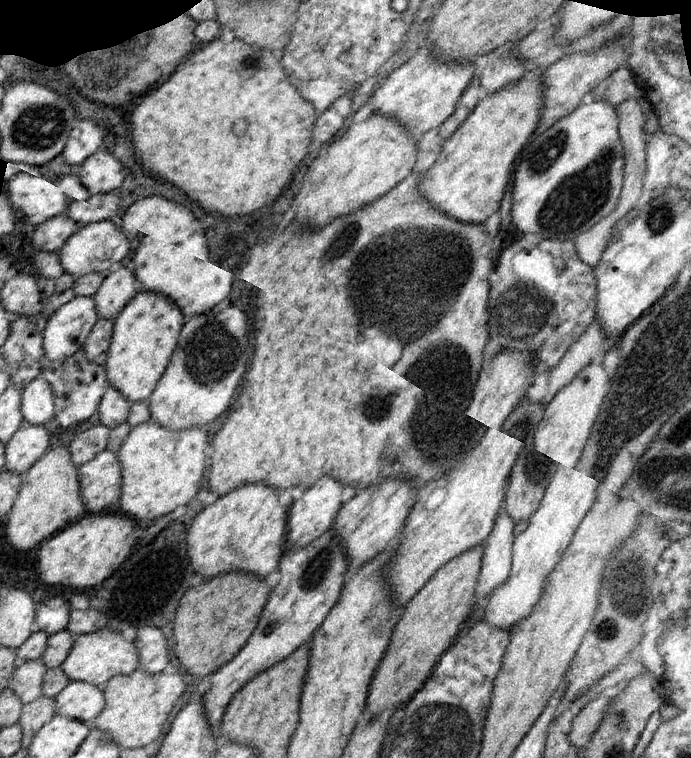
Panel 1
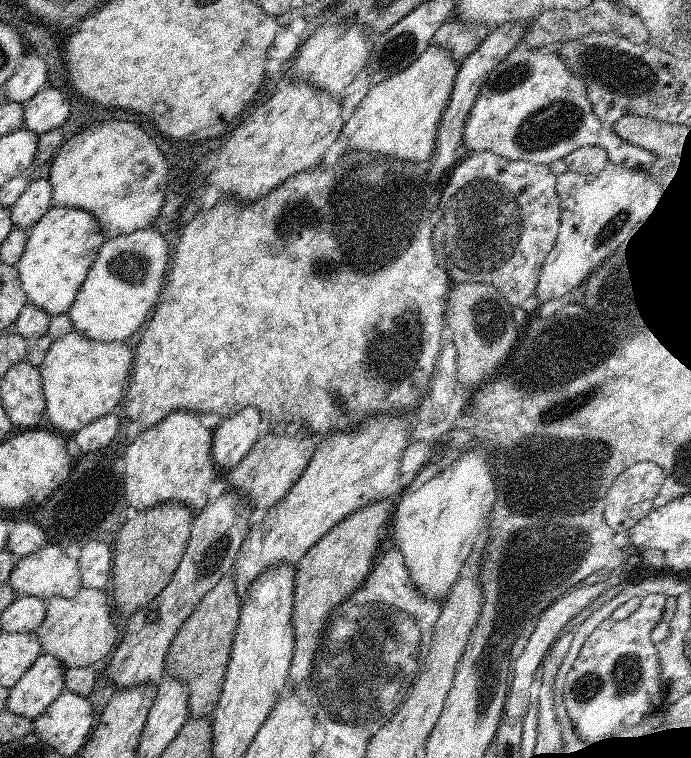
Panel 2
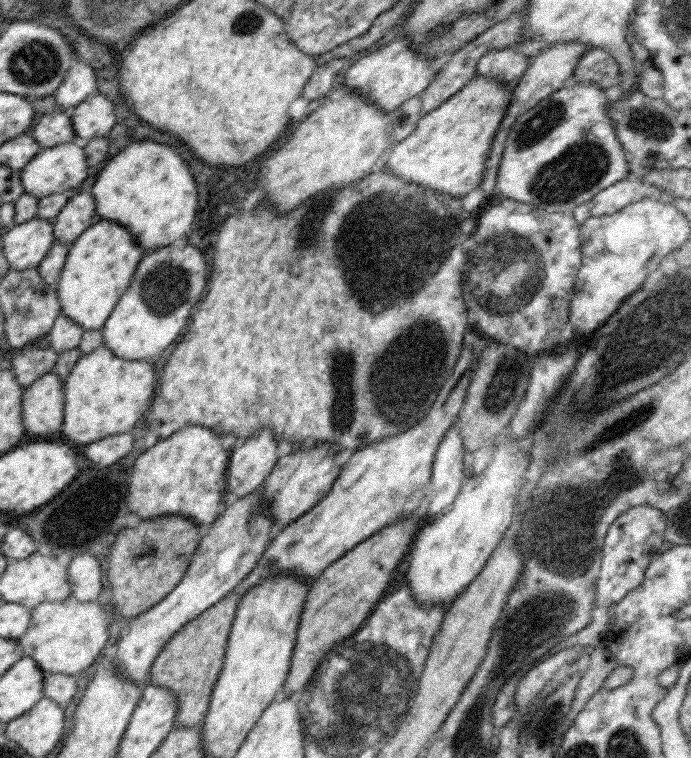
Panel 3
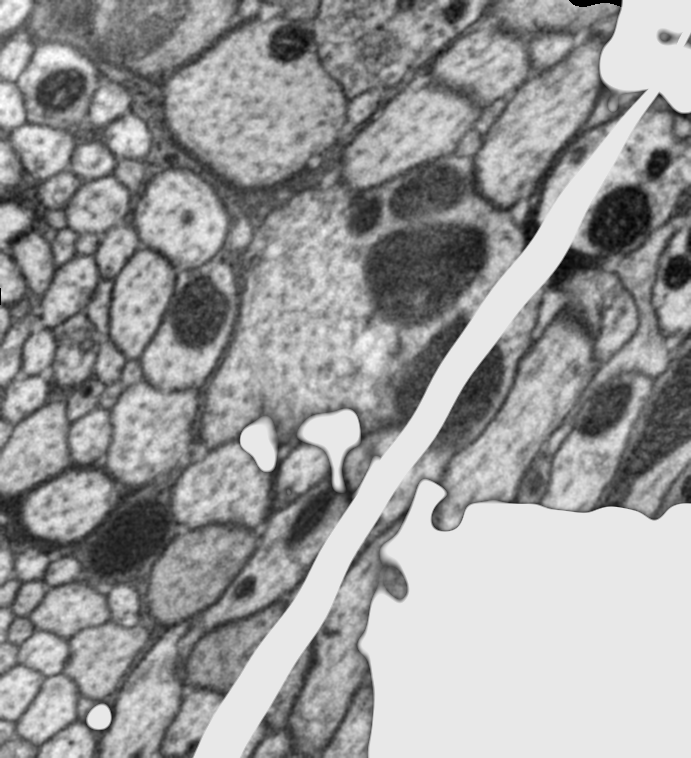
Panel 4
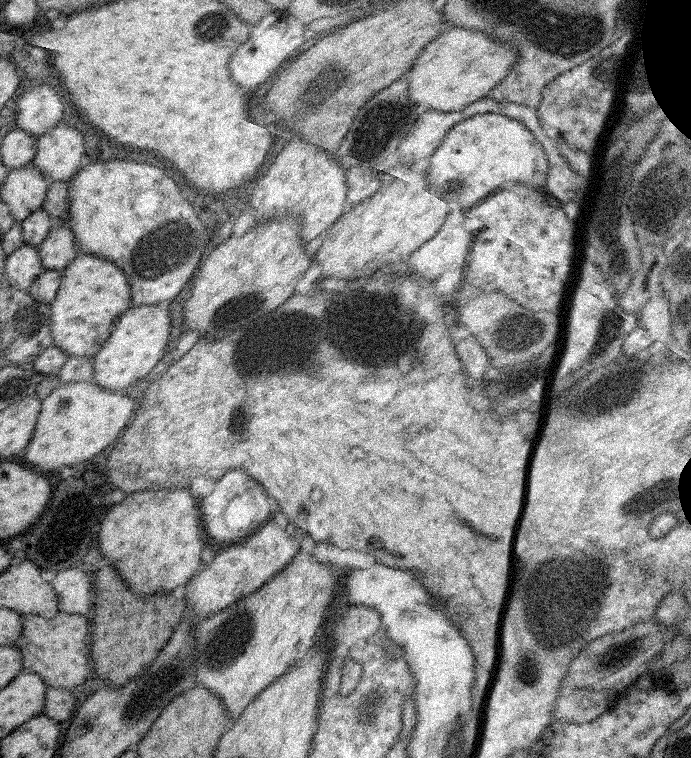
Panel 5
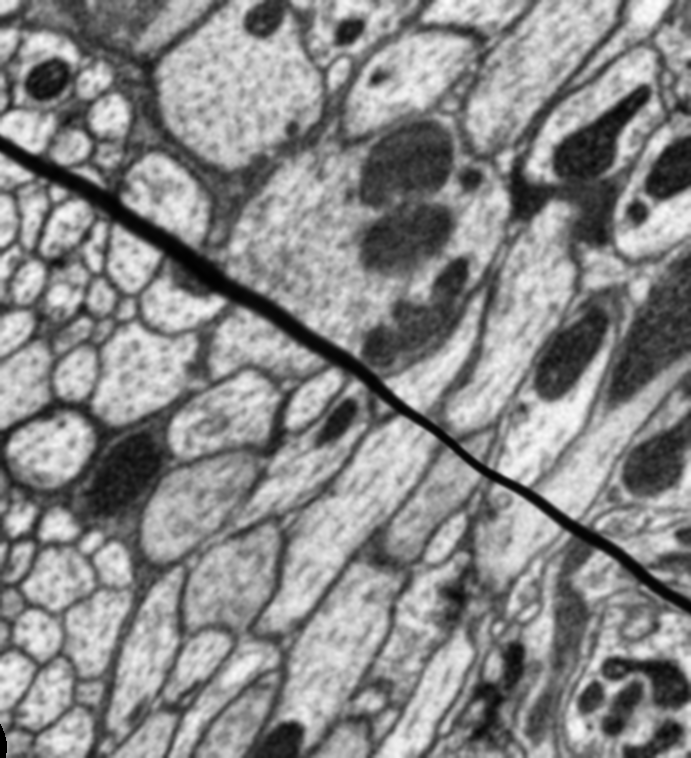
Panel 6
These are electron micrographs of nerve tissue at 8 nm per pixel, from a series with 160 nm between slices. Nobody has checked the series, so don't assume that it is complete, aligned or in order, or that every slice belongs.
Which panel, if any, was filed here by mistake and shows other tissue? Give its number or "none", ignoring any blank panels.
none

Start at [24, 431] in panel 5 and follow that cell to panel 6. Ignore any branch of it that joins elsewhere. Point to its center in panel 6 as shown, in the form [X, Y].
[75, 375]

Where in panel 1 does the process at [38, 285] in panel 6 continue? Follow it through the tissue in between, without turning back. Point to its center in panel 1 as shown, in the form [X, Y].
[38, 402]

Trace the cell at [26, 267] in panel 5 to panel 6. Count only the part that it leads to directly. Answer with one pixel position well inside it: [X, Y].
[67, 227]

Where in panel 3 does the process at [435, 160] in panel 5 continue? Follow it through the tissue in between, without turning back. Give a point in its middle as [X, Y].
[561, 153]

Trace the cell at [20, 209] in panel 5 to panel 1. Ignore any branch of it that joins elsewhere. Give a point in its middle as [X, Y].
[98, 247]

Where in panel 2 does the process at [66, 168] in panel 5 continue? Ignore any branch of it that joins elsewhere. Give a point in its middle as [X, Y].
[48, 111]

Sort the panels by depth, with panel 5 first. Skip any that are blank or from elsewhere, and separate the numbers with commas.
5, 2, 3, 1, 4, 6

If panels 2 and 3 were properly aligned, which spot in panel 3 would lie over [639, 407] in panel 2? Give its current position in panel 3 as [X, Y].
[646, 452]

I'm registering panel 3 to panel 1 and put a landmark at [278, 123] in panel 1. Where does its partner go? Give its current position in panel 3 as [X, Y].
[281, 73]

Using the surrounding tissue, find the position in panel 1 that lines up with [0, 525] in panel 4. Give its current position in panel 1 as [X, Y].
[29, 573]

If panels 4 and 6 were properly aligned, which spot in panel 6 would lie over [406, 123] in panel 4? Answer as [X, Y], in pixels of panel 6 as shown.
[369, 97]

